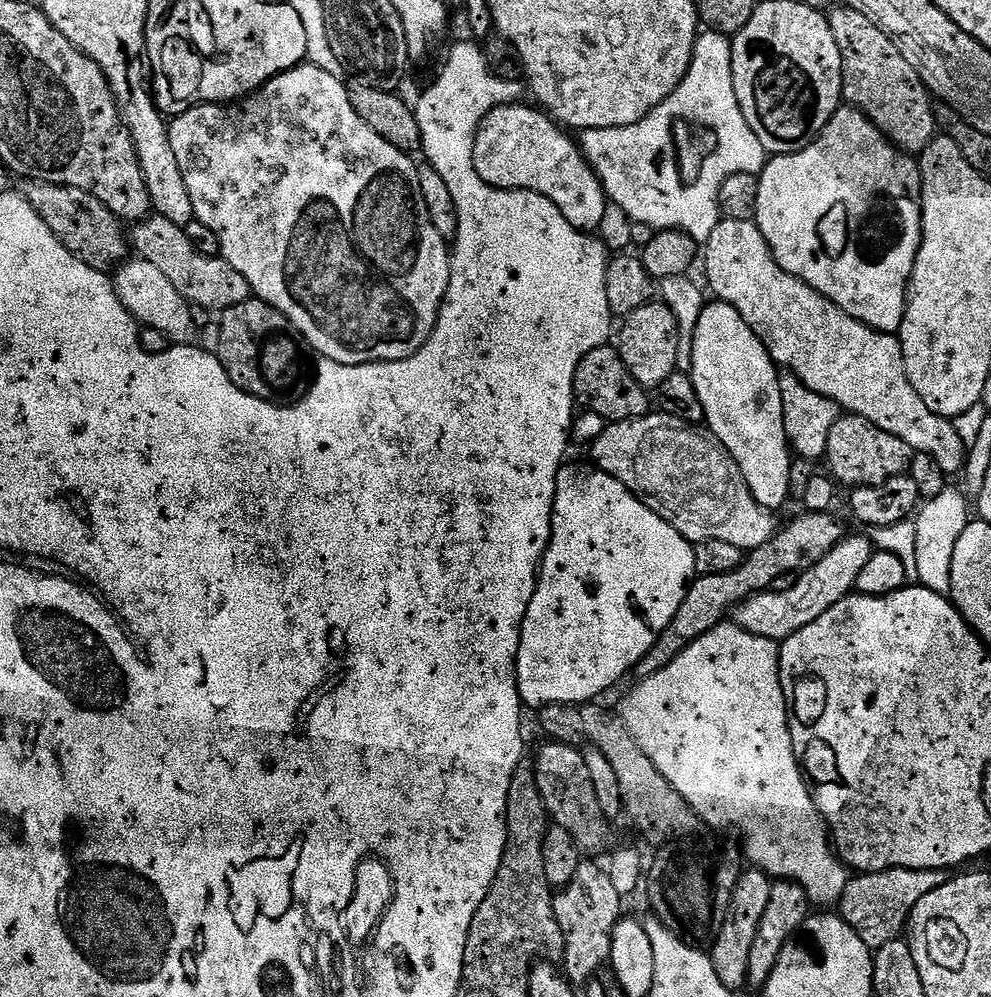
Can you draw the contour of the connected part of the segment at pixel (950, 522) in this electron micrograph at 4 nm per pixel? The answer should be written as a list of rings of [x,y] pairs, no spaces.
[[[949,486],[942,490],[942,494],[938,494],[938,498],[923,501],[914,521],[917,526],[915,561],[918,562],[919,587],[929,588],[938,594],[948,596],[952,590],[950,566],[954,566],[954,546],[958,538],[962,538],[962,530],[966,530],[970,522],[968,500],[955,486]]]

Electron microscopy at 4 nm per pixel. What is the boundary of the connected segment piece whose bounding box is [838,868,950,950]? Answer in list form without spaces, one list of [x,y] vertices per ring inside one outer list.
[[[888,868],[884,872],[860,874],[849,879],[846,890],[840,898],[838,914],[855,930],[858,938],[862,938],[862,942],[866,942],[868,948],[875,950],[886,946],[886,942],[901,939],[905,935],[914,906],[918,906],[918,902],[922,902],[922,898],[926,898],[926,894],[930,894],[930,890],[938,890],[938,886],[945,884],[948,879],[950,879],[949,873],[944,870]]]

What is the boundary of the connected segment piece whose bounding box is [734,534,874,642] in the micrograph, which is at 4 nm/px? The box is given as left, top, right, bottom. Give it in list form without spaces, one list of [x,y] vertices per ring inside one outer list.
[[[845,535],[838,546],[834,546],[813,568],[799,573],[790,590],[759,592],[737,604],[734,609],[734,623],[750,634],[783,642],[787,636],[793,636],[798,630],[802,630],[802,626],[810,626],[814,618],[826,614],[830,606],[850,595],[856,587],[862,566],[870,562],[873,551],[873,541],[867,535]]]

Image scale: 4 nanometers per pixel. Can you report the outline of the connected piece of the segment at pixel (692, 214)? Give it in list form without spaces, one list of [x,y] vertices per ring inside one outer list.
[[[711,30],[701,31],[697,35],[690,70],[666,102],[634,126],[581,131],[578,143],[580,151],[588,159],[588,165],[602,182],[605,196],[611,203],[622,206],[633,223],[646,223],[655,230],[684,232],[697,242],[708,240],[710,234],[714,234],[714,226],[721,222],[722,182],[734,174],[759,176],[770,159],[769,152],[762,142],[758,142],[758,134],[750,130],[738,106],[738,94],[734,94],[732,40],[722,32]]]

